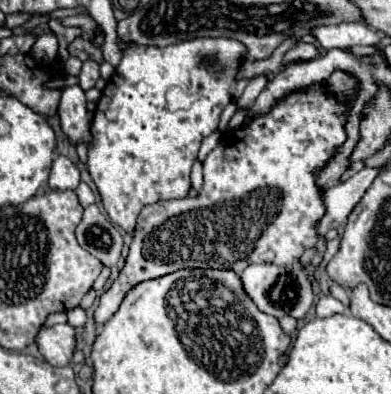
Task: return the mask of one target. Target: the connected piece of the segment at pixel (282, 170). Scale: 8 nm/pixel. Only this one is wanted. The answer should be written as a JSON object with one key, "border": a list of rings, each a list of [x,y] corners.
{"border":[[[334,72],[334,76],[330,76],[330,84],[312,86],[310,96],[286,96],[282,104],[274,106],[270,116],[262,116],[262,120],[254,120],[254,124],[222,136],[220,146],[204,160],[204,188],[196,198],[162,200],[144,206],[138,216],[126,264],[110,290],[102,294],[100,306],[94,312],[98,326],[110,320],[124,296],[144,280],[186,268],[220,268],[234,270],[238,274],[242,268],[256,262],[286,266],[296,262],[304,250],[312,248],[318,240],[314,224],[318,224],[324,212],[320,188],[314,184],[314,172],[322,168],[322,164],[334,156],[334,148],[346,140],[346,104],[344,100],[338,100],[338,96],[352,96],[354,92],[354,80],[350,80],[350,76],[342,76],[342,72]]]}

